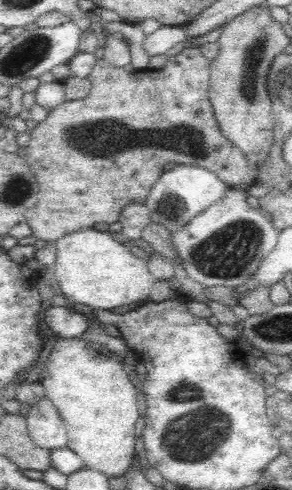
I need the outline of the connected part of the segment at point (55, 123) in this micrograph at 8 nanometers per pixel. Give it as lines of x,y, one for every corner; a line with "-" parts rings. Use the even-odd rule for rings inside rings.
199,47
181,50
176,56
168,58
165,66
161,69
125,71
123,67
111,66
104,59
97,60
93,70
89,73
88,79
91,81
92,87
90,93
85,98
66,100
59,104
59,106
51,108
51,110
48,111
47,118
45,118
43,122
39,122
35,129
29,131
29,142
25,147
24,157
34,172
34,175
37,177
39,196
35,206
32,206
25,213
25,220
31,227
31,232
36,238
46,241
56,241
63,235
92,227
93,224
97,224
97,222
113,224
113,222
119,221
124,206
131,204
131,202
146,202
152,185
157,182
157,179
161,176
163,166
168,162
195,164
211,170
227,187
251,186
251,184
257,182
257,169
252,170
247,164
243,151
221,133
222,128
220,128
219,122
216,120
213,105
211,105
211,101
209,101
210,61
203,57

